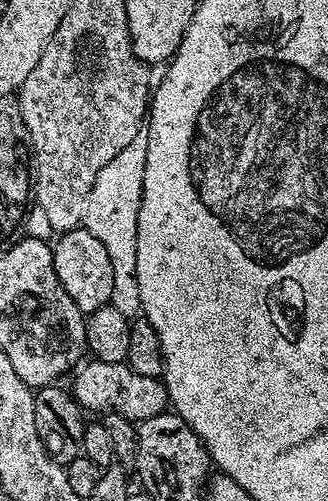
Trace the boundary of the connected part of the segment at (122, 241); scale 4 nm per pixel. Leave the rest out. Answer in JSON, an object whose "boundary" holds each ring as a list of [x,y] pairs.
{"boundary":[[[143,132],[136,136],[136,140],[132,140],[132,144],[128,144],[128,148],[124,148],[124,152],[120,152],[120,156],[116,156],[116,160],[104,164],[104,168],[100,168],[100,176],[96,176],[96,184],[90,193],[84,223],[84,229],[92,232],[92,236],[96,236],[96,240],[100,240],[100,244],[104,244],[104,248],[108,248],[108,260],[112,260],[114,283],[112,284],[110,305],[116,308],[116,312],[124,312],[128,316],[137,315],[142,308],[140,288],[136,280],[136,228],[138,227],[140,204],[144,192],[146,160],[148,160],[148,136]]]}

